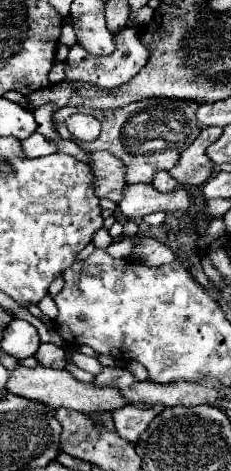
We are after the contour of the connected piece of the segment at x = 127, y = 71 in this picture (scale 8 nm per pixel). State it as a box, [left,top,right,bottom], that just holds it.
[65,27,149,87]

